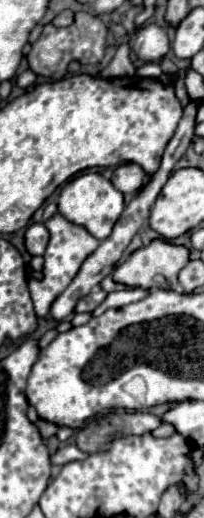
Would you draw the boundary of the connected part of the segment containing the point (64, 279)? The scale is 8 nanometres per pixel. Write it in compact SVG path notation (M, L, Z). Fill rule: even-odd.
M55 215L49 221L45 221L45 227L51 233L51 241L47 245L45 251L45 267L43 267L43 279L41 281L29 281L29 289L31 289L31 299L35 305L35 313L37 317L47 317L51 303L57 299L59 293L63 293L63 289L73 281L73 277L77 275L77 271L81 269L83 261L99 247L99 241L85 231L83 227L77 227L75 223L69 223L63 215Z

